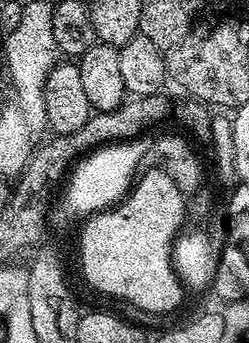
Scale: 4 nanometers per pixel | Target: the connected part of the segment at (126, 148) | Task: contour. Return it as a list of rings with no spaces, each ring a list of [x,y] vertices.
[[[140,137],[110,142],[79,158],[71,168],[73,171],[58,207],[59,210],[53,213],[48,221],[49,225],[56,231],[60,230],[62,225],[72,227],[76,223],[78,225],[80,219],[105,212],[119,204],[128,195],[135,182],[143,155],[145,158],[151,154],[151,146],[147,140],[144,140],[145,138]]]

